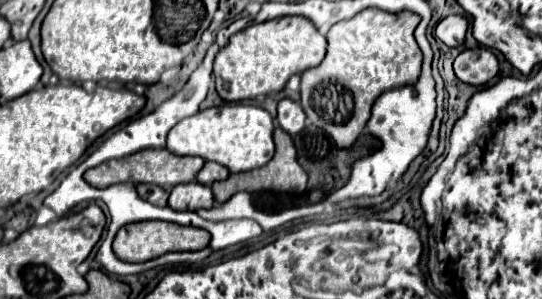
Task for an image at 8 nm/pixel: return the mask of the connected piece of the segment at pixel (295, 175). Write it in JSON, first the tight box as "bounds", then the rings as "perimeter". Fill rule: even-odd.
{"bounds":[212,128,308,202],"perimeter":[[[276,128],[276,154],[272,158],[272,162],[268,162],[268,166],[264,166],[264,170],[252,170],[248,174],[230,174],[228,180],[224,182],[214,182],[212,184],[212,192],[216,202],[226,202],[228,198],[232,198],[236,192],[258,192],[258,190],[274,190],[274,192],[304,192],[306,190],[306,182],[308,176],[302,170],[302,166],[296,160],[296,148],[294,142],[290,138],[288,132]]]}

